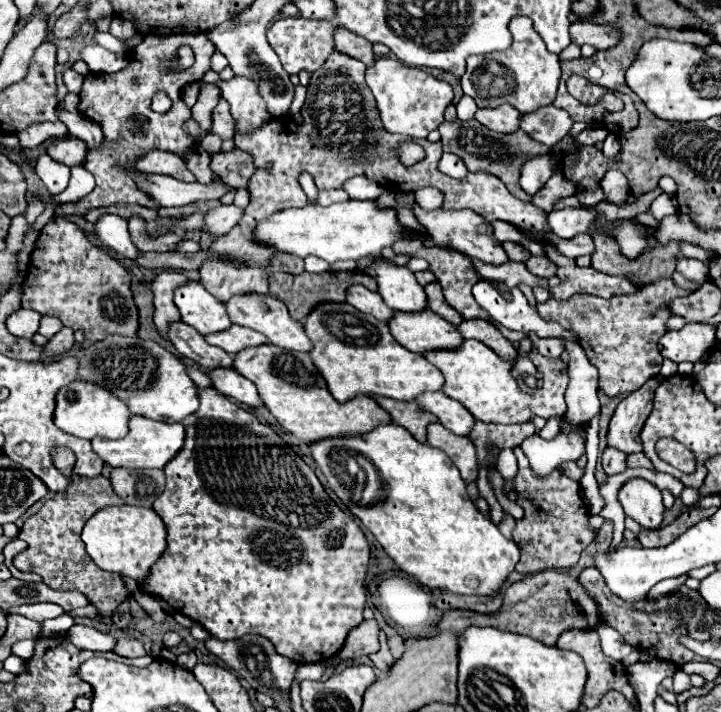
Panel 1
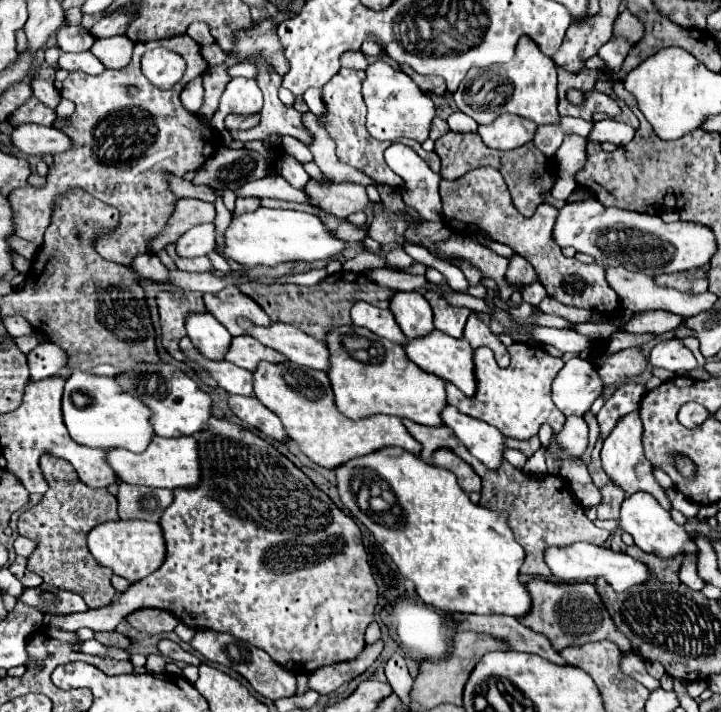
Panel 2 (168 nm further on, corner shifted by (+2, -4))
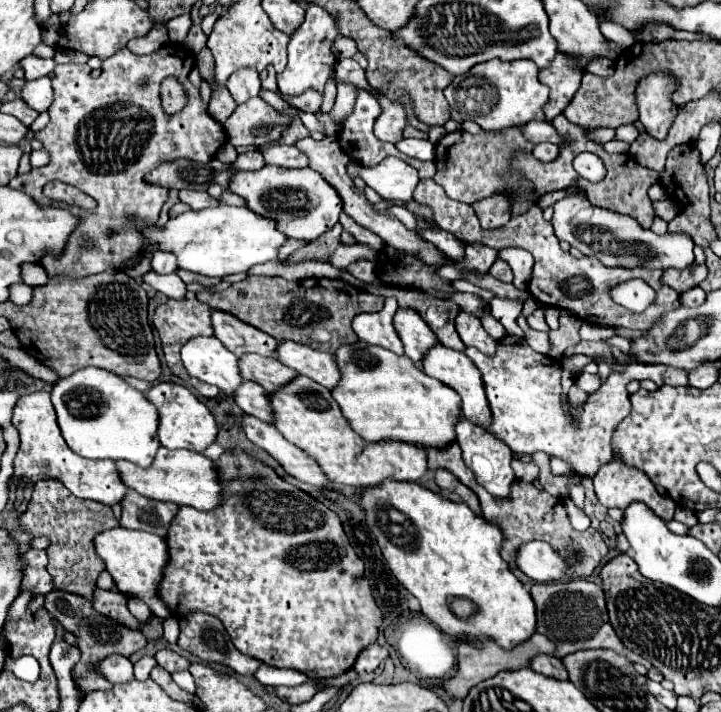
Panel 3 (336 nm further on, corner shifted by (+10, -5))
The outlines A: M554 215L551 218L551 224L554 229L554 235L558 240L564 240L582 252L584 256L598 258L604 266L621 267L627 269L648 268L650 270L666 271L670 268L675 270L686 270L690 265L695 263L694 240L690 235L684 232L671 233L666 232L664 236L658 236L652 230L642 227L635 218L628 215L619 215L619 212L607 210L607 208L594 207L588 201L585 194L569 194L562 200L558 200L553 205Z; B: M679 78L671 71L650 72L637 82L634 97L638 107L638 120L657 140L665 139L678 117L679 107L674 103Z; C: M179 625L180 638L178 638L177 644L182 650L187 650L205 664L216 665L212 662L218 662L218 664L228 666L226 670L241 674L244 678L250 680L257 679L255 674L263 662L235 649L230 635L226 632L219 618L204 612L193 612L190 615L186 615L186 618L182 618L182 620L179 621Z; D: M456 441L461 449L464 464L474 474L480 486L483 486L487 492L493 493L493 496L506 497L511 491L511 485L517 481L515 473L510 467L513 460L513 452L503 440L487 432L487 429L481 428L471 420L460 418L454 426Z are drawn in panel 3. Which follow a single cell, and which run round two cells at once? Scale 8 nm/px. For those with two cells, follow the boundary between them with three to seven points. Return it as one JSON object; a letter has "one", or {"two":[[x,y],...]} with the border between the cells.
{"A":"one","B":"one","C":"one","D":"one"}

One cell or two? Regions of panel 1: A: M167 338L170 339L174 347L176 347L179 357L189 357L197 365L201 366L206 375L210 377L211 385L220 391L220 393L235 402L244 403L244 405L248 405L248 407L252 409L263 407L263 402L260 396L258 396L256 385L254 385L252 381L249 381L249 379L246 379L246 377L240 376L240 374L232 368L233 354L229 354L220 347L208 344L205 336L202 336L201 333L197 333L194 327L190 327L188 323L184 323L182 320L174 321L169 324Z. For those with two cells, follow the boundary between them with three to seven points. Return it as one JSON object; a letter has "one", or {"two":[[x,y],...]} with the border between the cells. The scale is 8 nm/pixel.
{"A":{"two":[[231,368],[229,366],[216,366],[214,368],[207,368],[204,371]]}}

